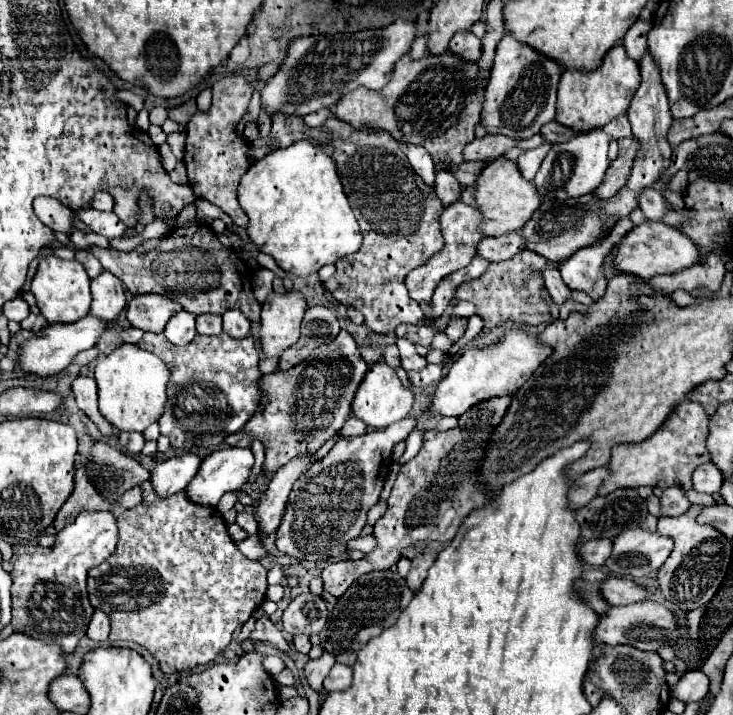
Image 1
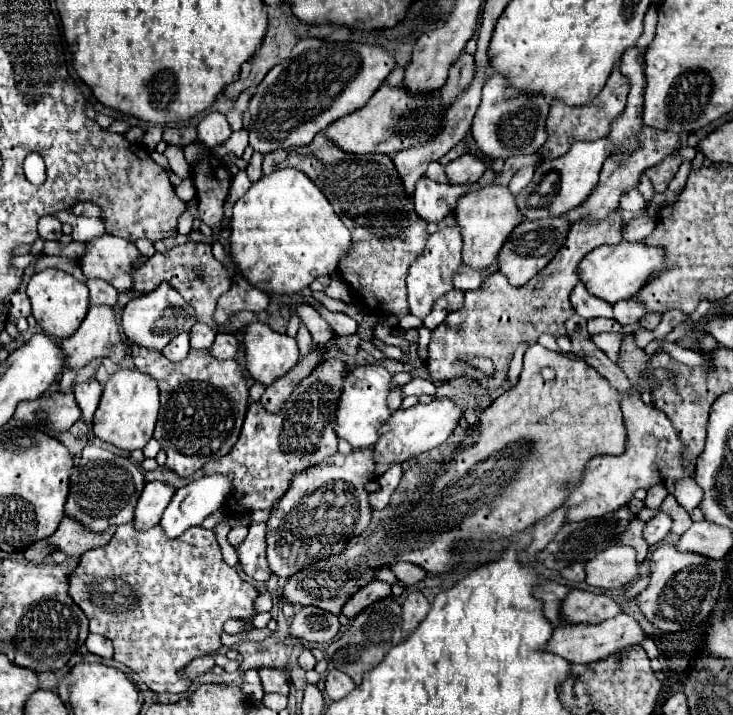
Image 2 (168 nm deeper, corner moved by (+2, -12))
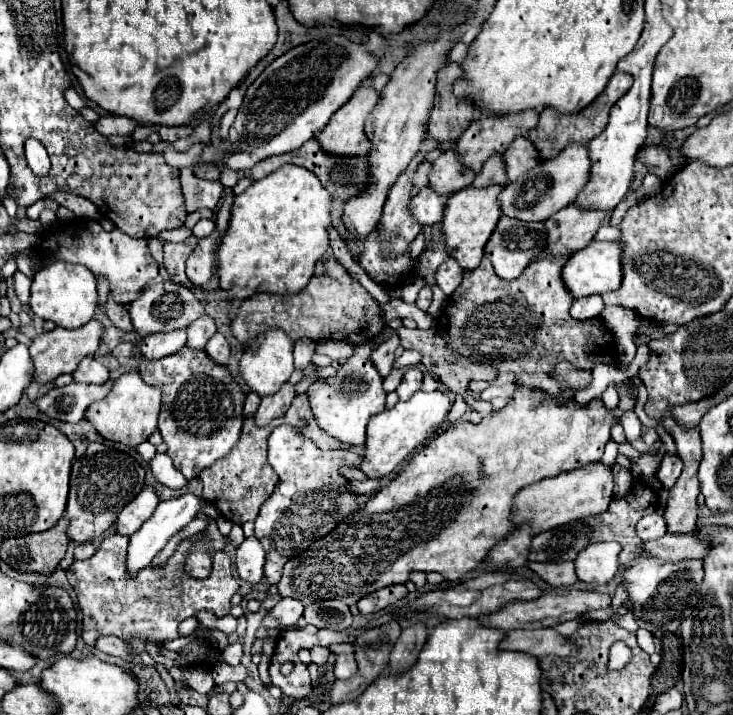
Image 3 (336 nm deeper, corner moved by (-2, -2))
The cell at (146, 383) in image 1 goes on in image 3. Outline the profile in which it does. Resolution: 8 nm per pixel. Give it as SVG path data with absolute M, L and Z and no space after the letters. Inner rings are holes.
M127 372L113 382L111 392L103 400L97 400L87 408L85 418L97 428L97 432L103 438L121 442L127 446L139 446L157 430L159 408L161 408L159 388L147 386L139 372Z

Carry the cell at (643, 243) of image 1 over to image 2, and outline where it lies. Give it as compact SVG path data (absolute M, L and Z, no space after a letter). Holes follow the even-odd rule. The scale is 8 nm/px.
M621 242L617 246L599 246L589 256L585 256L579 264L579 280L585 284L585 288L599 296L601 300L615 304L619 300L627 300L633 296L633 292L639 292L643 288L643 282L649 280L653 274L659 274L663 270L663 250L645 246L641 242Z

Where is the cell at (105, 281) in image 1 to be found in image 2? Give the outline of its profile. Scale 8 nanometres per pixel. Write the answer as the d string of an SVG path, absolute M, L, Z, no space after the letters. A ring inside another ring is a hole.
M91 306L83 324L77 328L77 332L65 340L57 342L59 348L63 348L63 366L65 368L83 368L87 366L91 360L95 358L111 358L113 362L123 362L127 352L129 352L129 344L121 342L119 332L117 332L117 322L113 316L113 308L103 308L103 306Z

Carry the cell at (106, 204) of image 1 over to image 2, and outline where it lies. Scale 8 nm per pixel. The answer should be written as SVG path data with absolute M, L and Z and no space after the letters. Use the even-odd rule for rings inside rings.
M79 202L73 208L69 208L71 214L75 216L89 216L89 218L101 218L101 208L97 208L91 202Z

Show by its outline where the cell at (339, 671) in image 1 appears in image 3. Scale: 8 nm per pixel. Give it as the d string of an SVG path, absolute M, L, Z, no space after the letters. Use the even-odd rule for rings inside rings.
M345 654L337 656L333 672L335 672L337 680L349 680L349 678L353 678L357 674L357 662L355 662L353 654L349 654L349 656L345 656Z

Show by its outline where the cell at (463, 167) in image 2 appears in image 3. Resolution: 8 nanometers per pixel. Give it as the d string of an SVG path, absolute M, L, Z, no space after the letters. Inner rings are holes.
M447 150L441 158L433 162L433 170L429 176L429 184L439 194L451 194L461 188L471 186L475 180L475 172L469 166L463 166L453 150Z

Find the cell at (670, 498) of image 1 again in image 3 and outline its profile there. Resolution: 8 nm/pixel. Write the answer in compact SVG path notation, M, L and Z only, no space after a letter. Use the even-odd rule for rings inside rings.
M653 512L653 514L647 514L643 516L639 522L637 522L637 534L641 540L655 540L655 538L661 538L663 534L667 534L667 524L665 524L665 518L663 514L659 512Z

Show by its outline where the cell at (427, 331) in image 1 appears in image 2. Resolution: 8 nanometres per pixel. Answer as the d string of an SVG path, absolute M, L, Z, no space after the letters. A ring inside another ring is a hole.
M617 210L613 212L613 216L609 216L599 224L587 224L587 222L573 224L567 234L569 246L567 244L561 246L561 248L567 248L569 252L557 252L555 258L549 262L549 268L541 270L539 276L535 276L525 286L511 288L511 284L507 284L507 278L501 272L495 272L483 280L481 288L465 292L463 308L447 314L447 318L433 330L431 344L429 344L429 360L427 360L431 378L439 382L453 380L453 378L467 378L467 380L479 382L483 388L487 388L487 392L493 392L507 378L509 362L521 342L537 344L537 338L551 330L553 330L553 336L567 336L565 322L575 314L569 304L569 294L579 282L577 266L597 246L619 244L621 228L623 228L621 216ZM461 354L477 354L477 356L491 358L497 368L495 378L485 378L479 370L459 360Z

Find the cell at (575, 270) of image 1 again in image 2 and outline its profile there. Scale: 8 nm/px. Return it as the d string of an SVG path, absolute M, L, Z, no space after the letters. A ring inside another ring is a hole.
M581 282L571 292L571 306L585 320L591 320L591 318L597 318L597 316L603 316L603 318L613 316L613 306L605 300L599 300L599 298L591 296Z

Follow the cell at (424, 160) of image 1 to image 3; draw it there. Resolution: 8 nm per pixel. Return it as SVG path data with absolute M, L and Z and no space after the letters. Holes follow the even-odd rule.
M431 186L421 188L421 192L411 200L411 210L413 210L415 218L419 220L419 224L431 226L431 224L441 222L447 198L449 196L435 194L435 190L431 190Z

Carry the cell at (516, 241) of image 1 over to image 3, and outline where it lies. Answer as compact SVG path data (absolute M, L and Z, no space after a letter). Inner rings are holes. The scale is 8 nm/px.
M449 258L447 262L443 262L443 264L437 268L435 280L437 280L437 286L449 296L449 294L461 284L463 274L465 274L465 272L461 270L461 266L459 266L453 258Z

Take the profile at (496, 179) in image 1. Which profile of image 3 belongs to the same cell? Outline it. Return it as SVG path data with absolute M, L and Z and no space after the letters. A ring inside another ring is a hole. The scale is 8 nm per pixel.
M487 186L487 188L463 188L455 194L449 196L447 206L445 206L445 216L443 216L443 234L445 234L445 242L447 248L451 252L451 256L465 268L477 268L481 258L483 258L483 250L487 240L491 238L499 218L501 218L501 206L497 202L497 196L501 194L505 186Z

